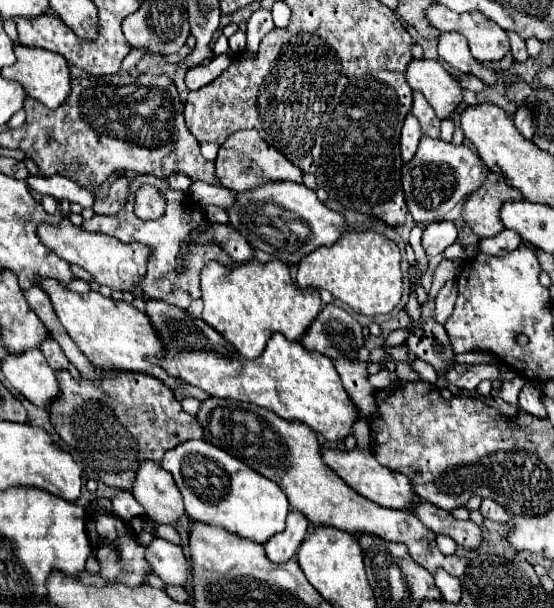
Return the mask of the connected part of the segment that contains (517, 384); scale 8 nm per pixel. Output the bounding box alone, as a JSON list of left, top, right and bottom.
[492,375,526,407]

